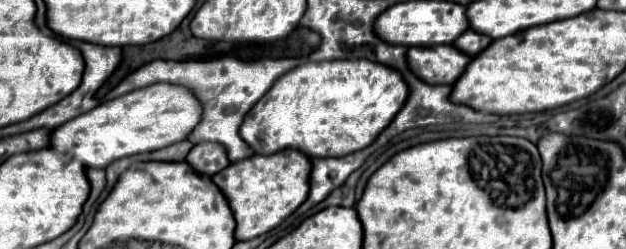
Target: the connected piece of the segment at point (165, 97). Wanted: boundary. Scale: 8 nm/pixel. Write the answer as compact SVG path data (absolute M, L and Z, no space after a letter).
M157 82L109 100L55 128L51 134L51 146L71 154L87 168L105 168L119 158L153 152L187 140L201 122L201 114L203 106L191 90L179 84Z

